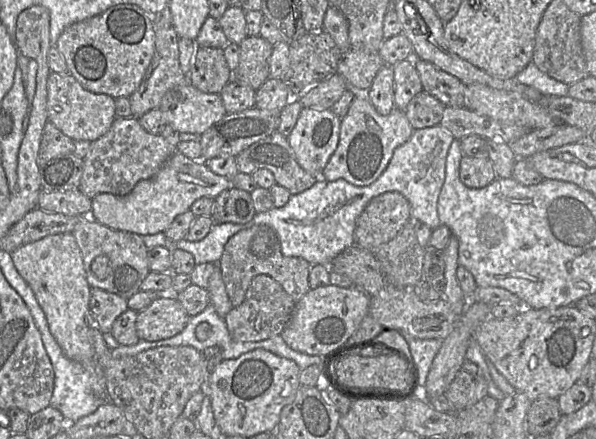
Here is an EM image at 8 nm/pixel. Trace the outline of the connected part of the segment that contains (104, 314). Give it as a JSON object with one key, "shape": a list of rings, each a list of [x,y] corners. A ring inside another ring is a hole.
{"shape":[[[95,287],[90,290],[89,306],[102,333],[111,333],[116,318],[129,308],[127,299]]]}

